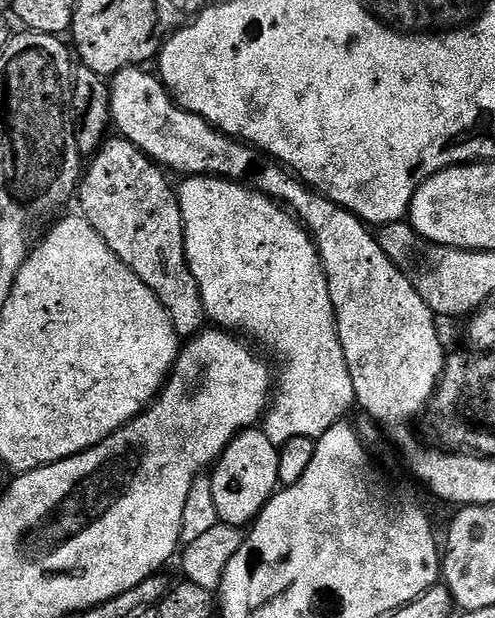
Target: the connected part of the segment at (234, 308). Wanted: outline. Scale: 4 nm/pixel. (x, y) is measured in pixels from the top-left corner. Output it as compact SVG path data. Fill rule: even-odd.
M190 175L188 177L182 178L180 180L180 185L176 188L176 194L178 203L182 209L182 217L183 217L183 225L185 226L185 243L186 243L186 259L190 265L190 271L194 274L195 281L198 282L198 287L200 289L200 293L202 294L202 301L205 305L205 311L208 315L208 318L212 320L212 322L216 324L218 328L228 329L234 333L244 333L250 340L258 339L259 342L262 343L265 347L270 347L271 350L274 351L275 354L281 358L281 379L279 375L279 382L275 387L275 394L271 399L271 406L268 408L267 414L263 419L263 430L268 439L271 440L273 444L279 449L283 448L285 443L291 441L292 438L297 437L305 437L311 438L314 440L320 439L323 433L327 433L327 429L331 429L331 425L335 425L336 423L342 422L346 418L345 415L349 410L354 410L355 407L355 389L351 385L351 373L347 369L347 357L343 357L343 345L339 341L339 333L337 332L337 318L335 317L335 309L333 308L333 302L331 301L331 293L329 292L329 282L327 281L327 277L325 276L325 269L321 264L321 255L317 251L317 244L312 235L306 231L303 224L301 224L301 220L297 218L296 215L290 213L282 204L278 203L276 199L268 199L263 192L254 189L252 186L243 184L243 183L235 183L232 179L222 179L216 175Z

